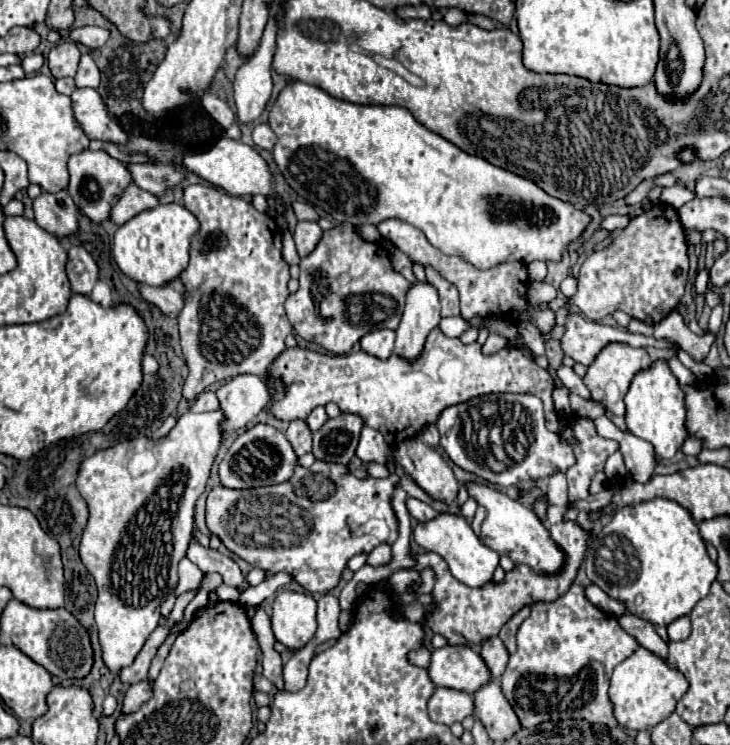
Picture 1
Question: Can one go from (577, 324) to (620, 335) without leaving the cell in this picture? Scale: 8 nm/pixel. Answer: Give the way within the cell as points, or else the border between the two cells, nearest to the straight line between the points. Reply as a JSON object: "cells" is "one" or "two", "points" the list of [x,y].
{"cells":"one","points":[[598,332]]}

